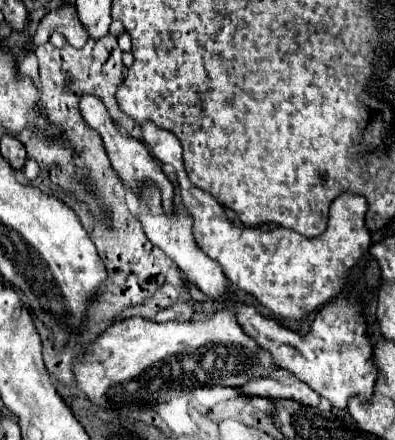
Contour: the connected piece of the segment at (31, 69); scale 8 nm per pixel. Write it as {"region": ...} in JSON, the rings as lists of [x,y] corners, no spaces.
{"region":[[[27,52],[27,54],[23,56],[23,60],[21,60],[21,64],[19,64],[19,70],[17,70],[17,74],[19,74],[21,78],[29,78],[29,80],[33,80],[33,84],[35,84],[35,86],[37,86],[37,90],[39,90],[37,56],[35,56],[33,52]]]}

